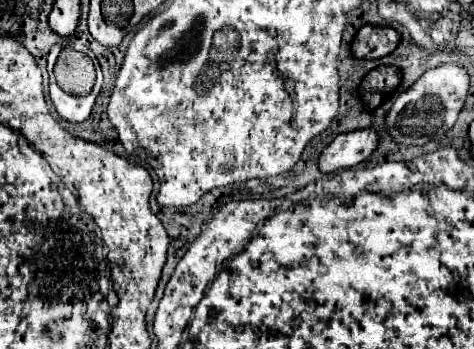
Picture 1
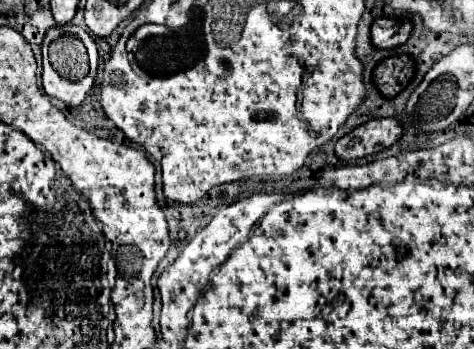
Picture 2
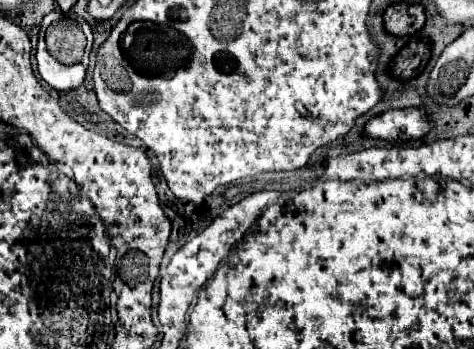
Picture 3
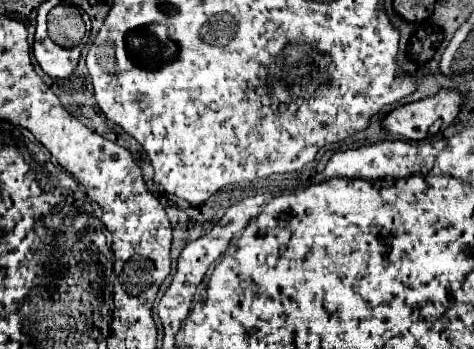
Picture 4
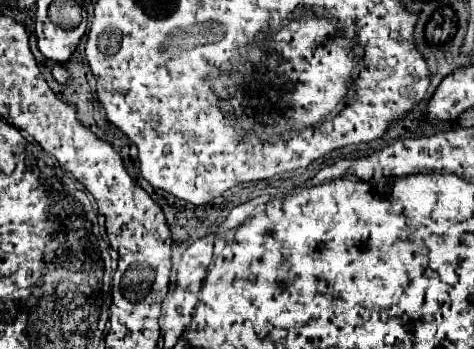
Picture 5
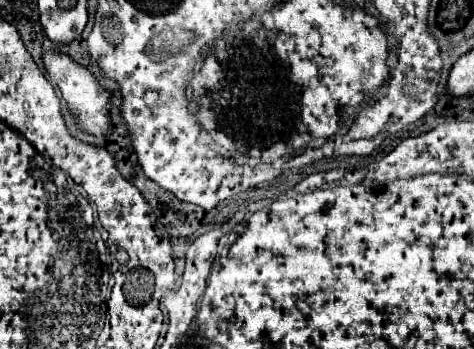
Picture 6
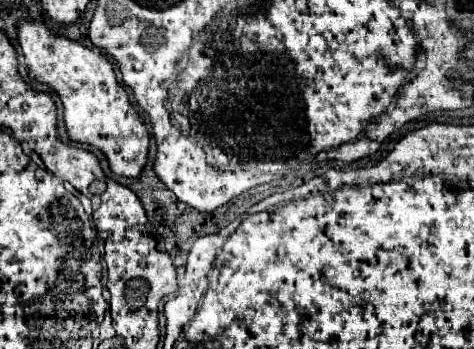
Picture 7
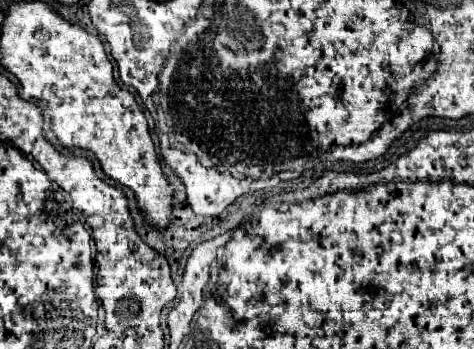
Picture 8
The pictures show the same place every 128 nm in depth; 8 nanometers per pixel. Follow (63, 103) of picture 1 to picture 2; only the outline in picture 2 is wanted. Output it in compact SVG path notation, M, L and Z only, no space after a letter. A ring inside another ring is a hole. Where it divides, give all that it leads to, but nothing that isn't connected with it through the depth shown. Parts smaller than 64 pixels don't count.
M96 44L94 46L88 46L88 58L90 58L90 72L84 80L80 82L68 82L64 78L58 76L58 72L52 68L50 64L50 58L44 54L44 72L42 72L42 86L46 90L48 96L54 96L58 100L62 100L66 106L70 108L78 108L88 92L92 90L94 86L94 80L96 80L96 72L98 72L98 50L96 50Z

